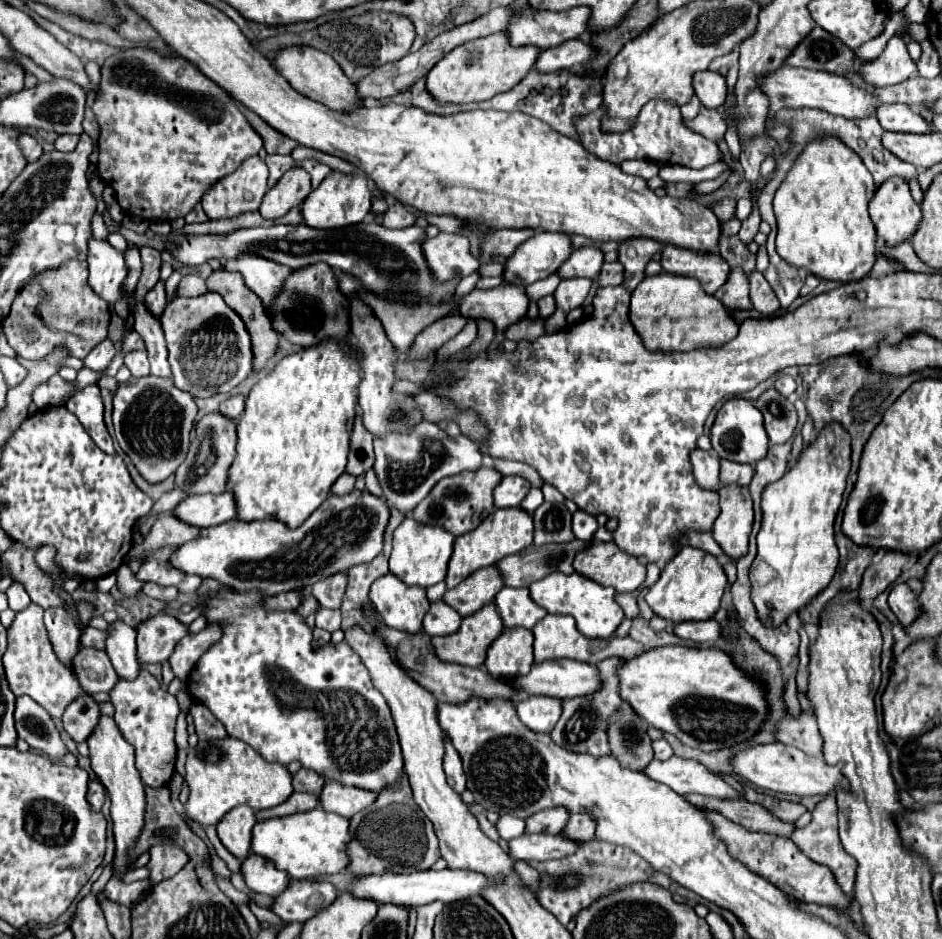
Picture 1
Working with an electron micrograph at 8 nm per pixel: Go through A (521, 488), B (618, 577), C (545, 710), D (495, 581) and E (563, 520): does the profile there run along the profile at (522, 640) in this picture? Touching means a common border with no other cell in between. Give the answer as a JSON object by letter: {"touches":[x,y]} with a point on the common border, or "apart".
{"A":"apart","B":"apart","C":"apart","D":"apart","E":"apart"}

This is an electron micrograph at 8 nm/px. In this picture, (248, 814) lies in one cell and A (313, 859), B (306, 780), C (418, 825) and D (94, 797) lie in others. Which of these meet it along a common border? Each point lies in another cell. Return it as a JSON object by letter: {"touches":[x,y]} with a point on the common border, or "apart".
{"A":{"touches":[251,836]},"B":"apart","C":"apart","D":"apart"}

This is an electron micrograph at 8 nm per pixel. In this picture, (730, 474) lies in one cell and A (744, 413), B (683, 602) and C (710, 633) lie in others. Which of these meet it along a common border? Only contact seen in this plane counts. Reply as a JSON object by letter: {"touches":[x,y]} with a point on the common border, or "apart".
{"A":{"touches":[736,462]},"B":"apart","C":"apart"}

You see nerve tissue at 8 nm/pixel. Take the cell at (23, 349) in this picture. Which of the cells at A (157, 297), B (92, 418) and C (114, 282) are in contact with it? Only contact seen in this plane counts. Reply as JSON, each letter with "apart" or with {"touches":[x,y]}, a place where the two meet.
{"A":"apart","B":"apart","C":{"touches":[92,287]}}

